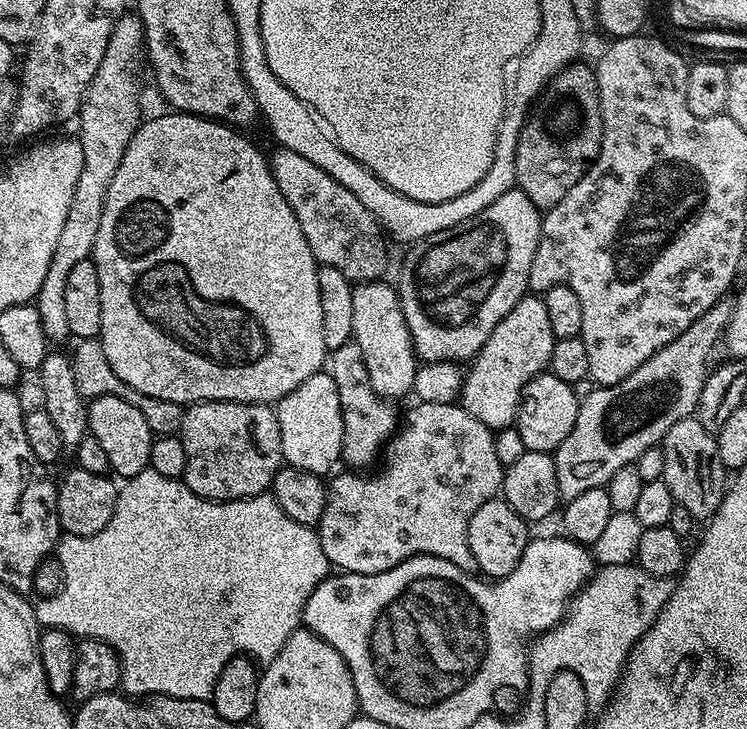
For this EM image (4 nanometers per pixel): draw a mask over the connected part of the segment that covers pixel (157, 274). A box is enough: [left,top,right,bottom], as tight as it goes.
[90,110,329,406]

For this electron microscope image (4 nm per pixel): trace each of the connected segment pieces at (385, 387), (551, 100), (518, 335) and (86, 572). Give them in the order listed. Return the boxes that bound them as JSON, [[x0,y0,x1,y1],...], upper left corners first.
[[352,279,418,401],[514,62,602,210],[458,294,556,429],[35,468,330,701]]

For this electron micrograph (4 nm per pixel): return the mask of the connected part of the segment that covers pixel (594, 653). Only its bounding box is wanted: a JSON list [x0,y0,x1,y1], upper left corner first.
[527,562,673,709]

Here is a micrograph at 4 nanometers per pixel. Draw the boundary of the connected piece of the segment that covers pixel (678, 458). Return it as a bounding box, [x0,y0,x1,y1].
[662,415,726,522]

